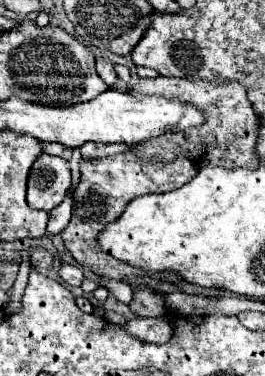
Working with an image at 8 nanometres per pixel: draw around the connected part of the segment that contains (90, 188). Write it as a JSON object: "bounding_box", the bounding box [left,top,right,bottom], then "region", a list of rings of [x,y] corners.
{"bounding_box":[60,153,196,281],"region":[[[122,153],[122,155],[112,155],[112,157],[100,157],[100,159],[82,159],[80,161],[80,183],[78,189],[74,189],[74,211],[68,227],[60,233],[66,249],[74,255],[74,259],[88,271],[96,275],[108,275],[110,279],[122,281],[124,275],[146,275],[142,269],[130,267],[108,253],[102,253],[96,245],[98,233],[106,227],[106,223],[112,223],[120,217],[124,207],[140,195],[148,193],[164,193],[164,191],[174,191],[188,183],[196,175],[196,165],[188,161],[186,157],[176,159],[172,163],[162,163],[154,161],[150,165],[140,165],[140,161],[134,157],[134,153]]]}

